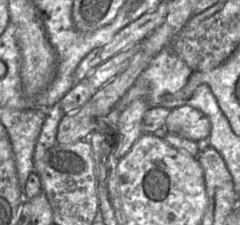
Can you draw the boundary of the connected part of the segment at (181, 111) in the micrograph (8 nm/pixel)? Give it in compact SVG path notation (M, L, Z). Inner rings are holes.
M181 106L171 109L164 131L198 143L205 143L210 136L211 123L201 111L191 106Z

